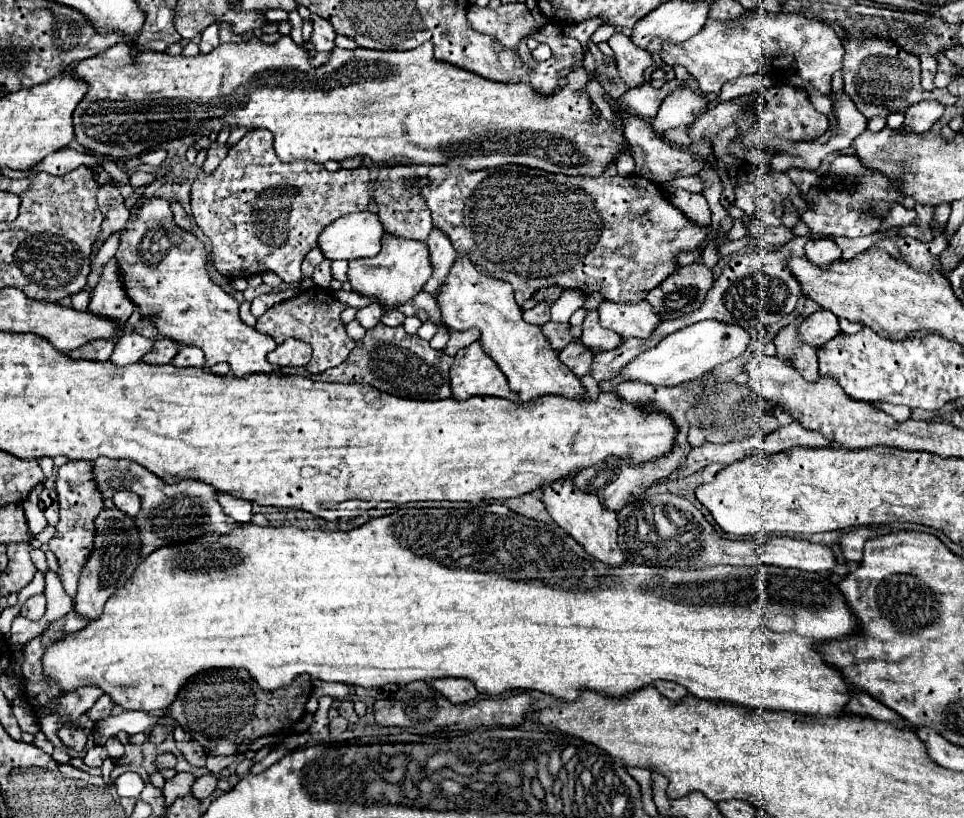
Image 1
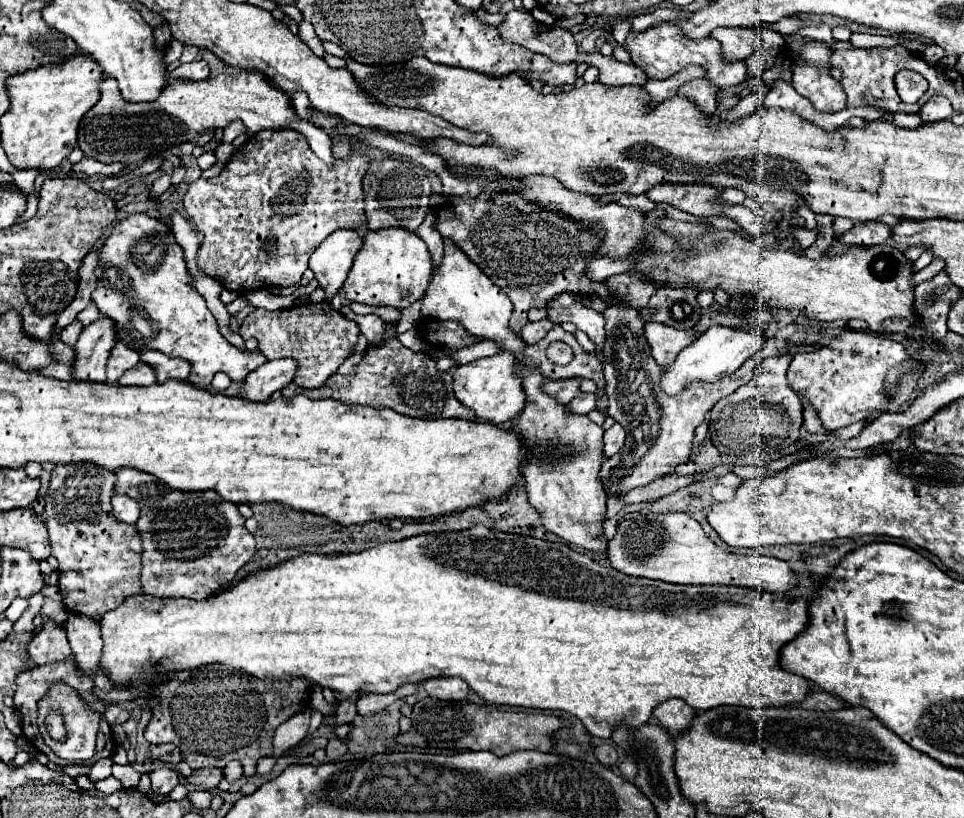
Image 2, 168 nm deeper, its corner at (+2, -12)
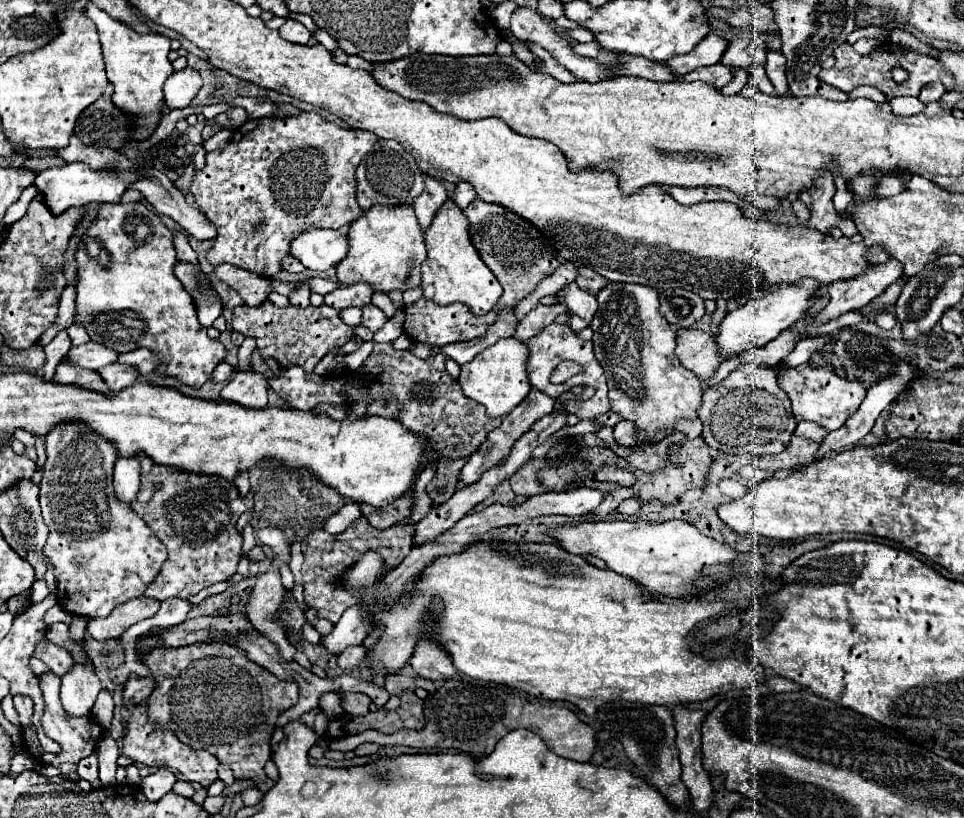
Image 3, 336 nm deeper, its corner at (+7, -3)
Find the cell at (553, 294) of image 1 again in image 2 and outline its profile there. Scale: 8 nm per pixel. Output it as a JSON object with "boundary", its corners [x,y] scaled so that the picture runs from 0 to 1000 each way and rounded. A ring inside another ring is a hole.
{"boundary":[[[583,358],[581,363],[575,363],[566,373],[568,390],[575,395],[591,392],[602,405],[606,405],[618,422],[627,422],[627,388],[620,380],[610,378],[604,370],[604,363],[598,358]]]}

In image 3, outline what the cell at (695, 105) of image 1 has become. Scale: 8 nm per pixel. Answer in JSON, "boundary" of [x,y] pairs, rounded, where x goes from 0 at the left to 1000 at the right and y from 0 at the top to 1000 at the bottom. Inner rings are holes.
{"boundary":[[[740,78],[740,81],[733,81],[733,83],[723,83],[719,88],[715,88],[709,98],[717,100],[717,98],[727,98],[727,100],[733,100],[738,105],[742,105],[744,110],[748,110],[754,100],[758,100],[760,90],[758,90],[758,83],[756,81],[750,81],[750,78]]]}

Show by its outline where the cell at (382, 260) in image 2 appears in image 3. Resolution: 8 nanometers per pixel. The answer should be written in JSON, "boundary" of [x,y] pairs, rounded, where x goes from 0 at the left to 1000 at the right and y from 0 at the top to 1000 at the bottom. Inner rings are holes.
{"boundary":[[[389,252],[381,262],[374,262],[368,271],[364,271],[360,289],[362,289],[362,311],[350,325],[350,342],[356,350],[368,347],[368,345],[379,345],[387,355],[420,357],[420,355],[433,352],[437,347],[435,325],[441,318],[441,298],[439,298],[439,284],[433,274],[433,267],[430,267],[426,252]]]}

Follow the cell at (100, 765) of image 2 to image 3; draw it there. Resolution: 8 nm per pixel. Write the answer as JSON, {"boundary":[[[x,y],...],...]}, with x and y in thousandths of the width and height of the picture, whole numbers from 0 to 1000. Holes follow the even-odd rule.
{"boundary":[[[109,897],[109,902],[101,910],[101,924],[103,924],[103,954],[107,961],[119,958],[119,941],[121,941],[121,927],[123,927],[123,914],[121,907]]]}

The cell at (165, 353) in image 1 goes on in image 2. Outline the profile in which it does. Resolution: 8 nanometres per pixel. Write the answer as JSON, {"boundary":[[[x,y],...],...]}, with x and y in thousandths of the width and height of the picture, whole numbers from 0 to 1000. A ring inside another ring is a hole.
{"boundary":[[[143,444],[141,449],[133,451],[122,466],[120,471],[124,473],[154,473],[154,471],[160,471],[162,468],[162,456],[158,456],[156,446],[149,446],[149,444]]]}

